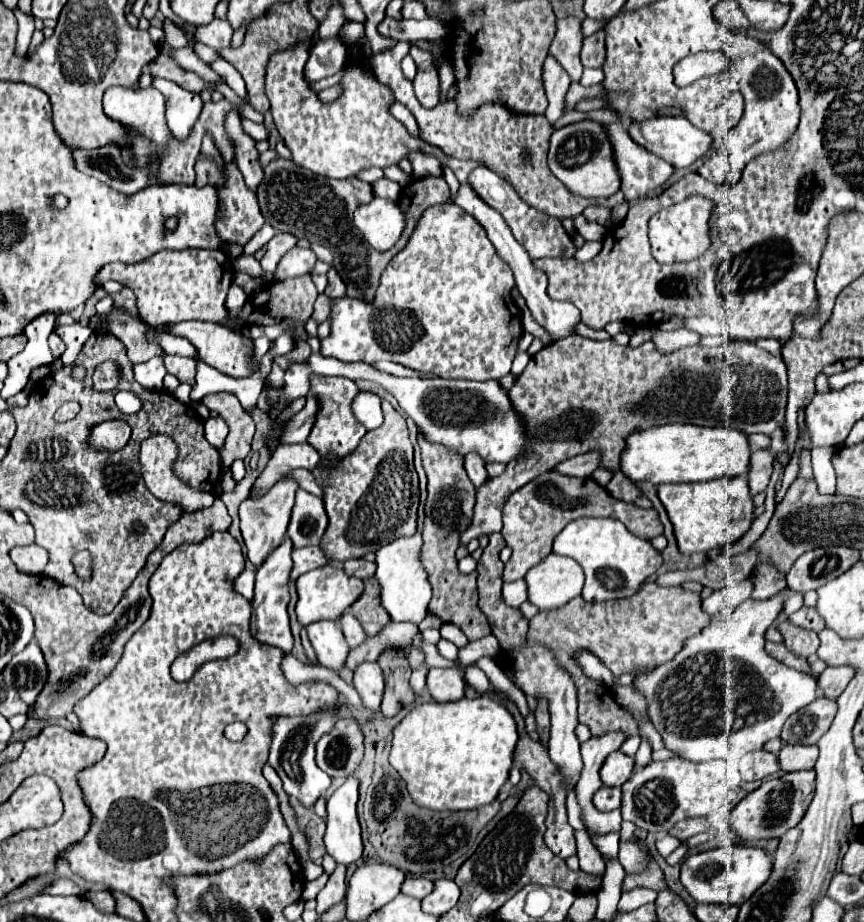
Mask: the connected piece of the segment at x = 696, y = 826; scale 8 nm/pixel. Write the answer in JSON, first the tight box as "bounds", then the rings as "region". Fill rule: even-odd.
{"bounds":[669,818,705,842],"region":[[[687,818],[687,820],[683,820],[683,822],[677,822],[677,826],[673,826],[673,828],[669,830],[669,834],[675,836],[677,840],[685,842],[687,838],[691,838],[691,836],[703,832],[703,830],[705,830],[703,818]]]}

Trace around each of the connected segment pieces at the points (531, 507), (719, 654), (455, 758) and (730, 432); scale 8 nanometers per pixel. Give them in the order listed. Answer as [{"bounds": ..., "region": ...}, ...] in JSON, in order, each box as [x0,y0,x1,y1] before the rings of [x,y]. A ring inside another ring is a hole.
[{"bounds":[501,470,663,580],"region":[[[549,470],[519,488],[517,492],[513,492],[505,504],[501,534],[513,554],[505,564],[503,580],[519,580],[527,574],[529,568],[547,558],[551,552],[553,538],[565,528],[567,522],[579,516],[601,516],[621,520],[629,532],[643,540],[653,540],[655,536],[663,534],[663,524],[659,522],[659,516],[653,508],[639,508],[635,504],[615,500],[605,488],[597,486],[591,478],[569,478]]]},{"bounds":[633,590,817,762],"region":[[[783,590],[767,600],[747,598],[733,612],[723,610],[711,616],[709,626],[705,626],[701,634],[687,638],[685,648],[681,648],[681,652],[673,660],[645,674],[639,674],[633,680],[633,688],[647,700],[647,716],[653,722],[655,730],[661,734],[667,750],[691,762],[727,760],[753,750],[761,750],[765,742],[779,738],[785,720],[795,710],[811,704],[817,698],[817,680],[811,674],[787,668],[785,664],[765,654],[763,648],[763,634],[781,612],[785,596],[787,594]]]},{"bounds":[389,698,517,810],"region":[[[461,698],[457,702],[427,702],[415,706],[393,730],[393,746],[389,762],[405,780],[409,796],[421,808],[429,810],[473,810],[495,800],[499,788],[509,776],[511,756],[517,742],[517,726],[509,710],[493,698]]]},{"bounds":[621,424,749,486],"region":[[[663,424],[627,436],[627,444],[621,452],[621,472],[633,482],[651,482],[655,486],[667,482],[705,482],[745,474],[749,456],[747,436],[733,427]]]}]

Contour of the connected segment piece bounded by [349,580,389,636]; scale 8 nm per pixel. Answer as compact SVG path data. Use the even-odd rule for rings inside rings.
M377 580L365 582L365 592L361 594L361 598L357 598L357 602L353 602L353 608L349 608L349 610L351 610L351 614L355 614L355 618L361 622L361 626L365 626L367 636L377 634L389 622L389 614L385 612L385 608L381 606L381 600L379 600L379 582Z

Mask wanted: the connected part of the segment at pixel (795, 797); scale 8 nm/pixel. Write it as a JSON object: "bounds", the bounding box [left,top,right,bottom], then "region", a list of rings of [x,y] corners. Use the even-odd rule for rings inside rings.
{"bounds":[727,770,815,840],"region":[[[813,770],[803,772],[789,772],[781,778],[773,778],[763,782],[757,790],[747,794],[729,814],[727,814],[727,830],[739,840],[767,840],[767,838],[781,838],[789,828],[797,826],[813,798],[815,790],[815,774]]]}

